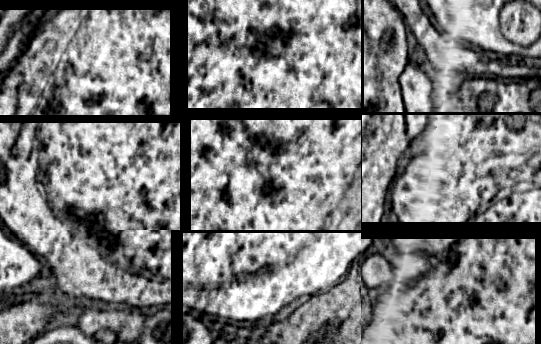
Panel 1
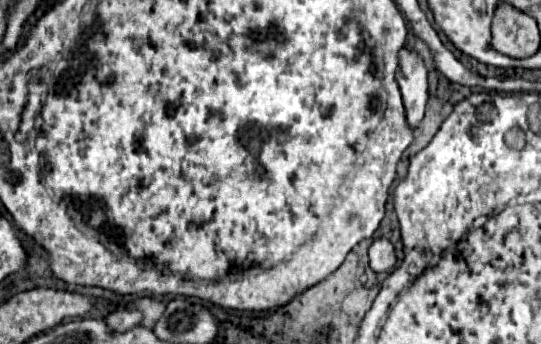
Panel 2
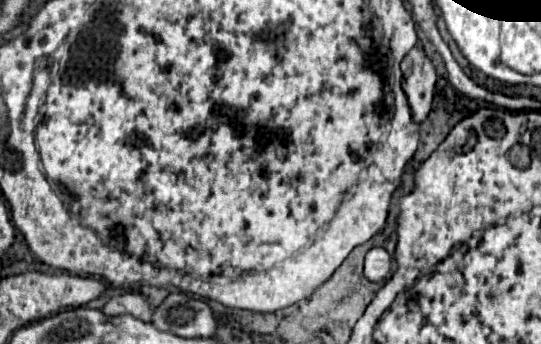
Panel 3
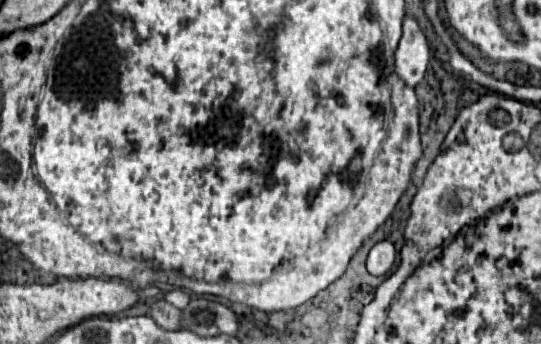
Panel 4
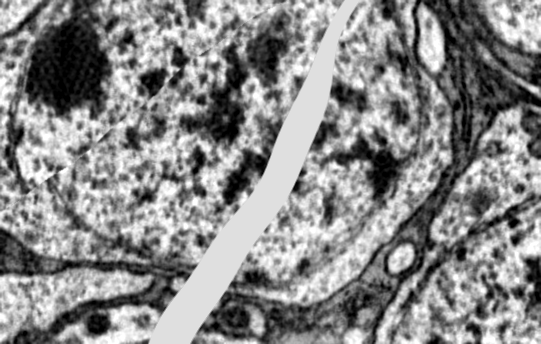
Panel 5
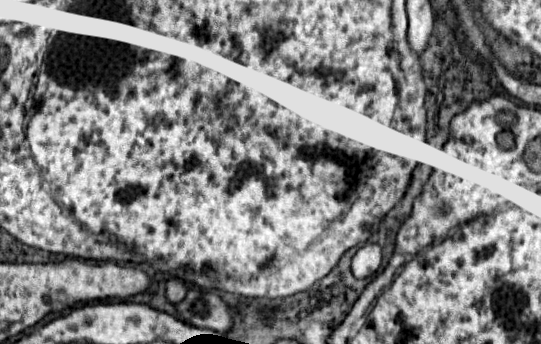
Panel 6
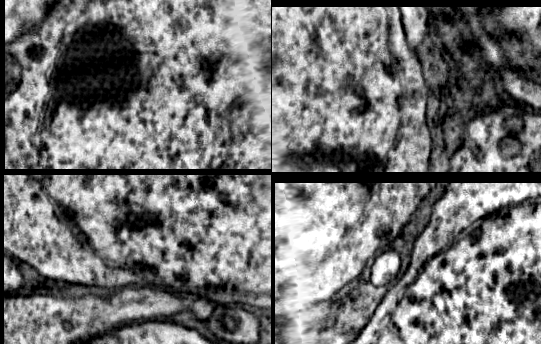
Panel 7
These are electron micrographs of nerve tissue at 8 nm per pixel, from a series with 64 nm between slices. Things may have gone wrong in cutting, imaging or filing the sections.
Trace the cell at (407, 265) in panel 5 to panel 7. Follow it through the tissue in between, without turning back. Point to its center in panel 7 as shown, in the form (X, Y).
(387, 265)

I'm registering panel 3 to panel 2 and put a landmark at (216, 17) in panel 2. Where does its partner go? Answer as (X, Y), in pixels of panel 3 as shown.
(226, 15)

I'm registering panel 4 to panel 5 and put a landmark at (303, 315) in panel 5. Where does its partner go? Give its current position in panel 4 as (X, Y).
(281, 315)

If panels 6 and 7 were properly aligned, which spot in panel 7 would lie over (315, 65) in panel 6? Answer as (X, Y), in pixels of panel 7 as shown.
(312, 88)

